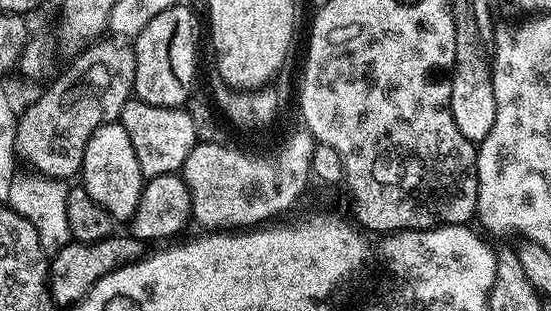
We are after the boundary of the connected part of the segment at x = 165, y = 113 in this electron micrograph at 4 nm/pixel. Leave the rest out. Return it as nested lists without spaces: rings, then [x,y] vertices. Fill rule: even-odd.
[[[131,97],[124,105],[120,122],[128,129],[128,137],[132,137],[132,149],[136,149],[136,161],[140,161],[146,179],[181,172],[188,153],[199,138],[194,119],[188,112],[181,107],[148,105],[137,97]]]

